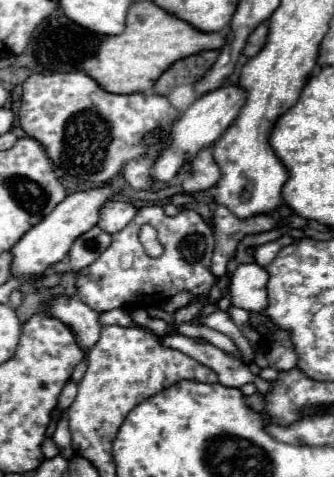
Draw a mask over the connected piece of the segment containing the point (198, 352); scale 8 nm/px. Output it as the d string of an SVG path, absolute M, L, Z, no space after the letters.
M163 337L161 343L165 347L177 349L177 351L193 357L195 361L203 363L205 367L213 369L219 375L221 385L243 387L245 383L251 383L255 379L255 375L249 371L249 367L243 361L217 349L211 343L195 343L189 337Z

